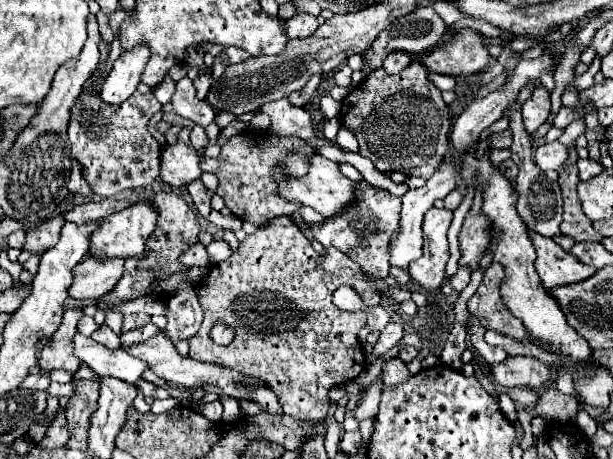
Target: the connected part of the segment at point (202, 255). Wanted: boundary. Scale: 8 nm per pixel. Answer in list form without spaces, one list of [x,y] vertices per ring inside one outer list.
[[[195,244],[191,248],[193,250],[185,252],[183,258],[181,258],[187,266],[205,266],[205,264],[209,264],[209,254],[207,254],[207,248],[203,244]]]

